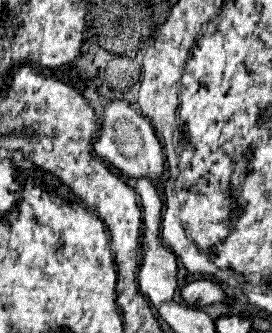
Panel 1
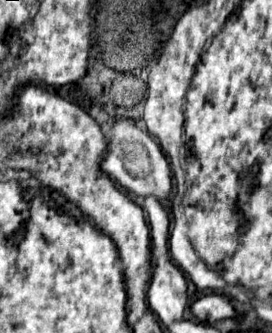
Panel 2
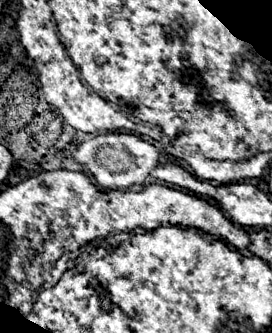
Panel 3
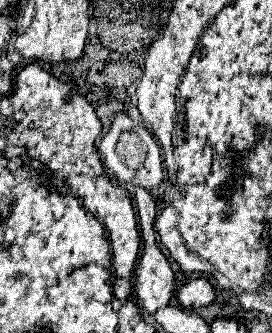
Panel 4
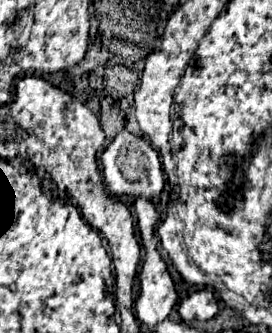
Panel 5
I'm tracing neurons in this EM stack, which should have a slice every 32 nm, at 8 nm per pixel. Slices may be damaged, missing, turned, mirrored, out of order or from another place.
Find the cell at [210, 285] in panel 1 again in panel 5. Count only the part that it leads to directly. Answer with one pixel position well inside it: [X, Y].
[202, 306]

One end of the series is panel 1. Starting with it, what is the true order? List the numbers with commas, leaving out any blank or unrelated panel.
1, 2, 3, 4, 5

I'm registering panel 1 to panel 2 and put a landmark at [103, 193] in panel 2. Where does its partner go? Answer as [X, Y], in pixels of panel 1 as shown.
[96, 175]

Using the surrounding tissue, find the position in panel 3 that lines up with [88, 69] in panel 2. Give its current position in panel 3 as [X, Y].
[8, 149]

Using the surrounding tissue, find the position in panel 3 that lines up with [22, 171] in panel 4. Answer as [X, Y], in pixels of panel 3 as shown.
[83, 261]

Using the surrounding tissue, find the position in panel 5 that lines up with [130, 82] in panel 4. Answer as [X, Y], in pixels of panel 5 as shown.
[128, 92]

